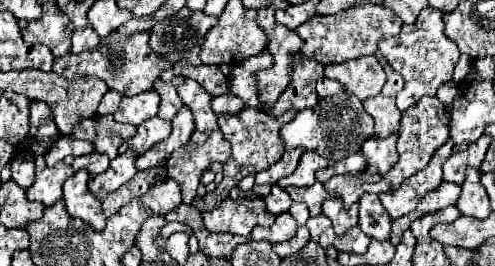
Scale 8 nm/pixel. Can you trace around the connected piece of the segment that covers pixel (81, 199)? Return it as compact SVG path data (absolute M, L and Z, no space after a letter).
M77 172L69 180L65 180L65 184L63 184L65 208L67 208L69 216L81 218L91 228L101 232L107 224L107 218L101 210L101 204L97 204L97 200L93 200L93 196L89 194L87 180L89 180L89 174L85 174L85 172Z

